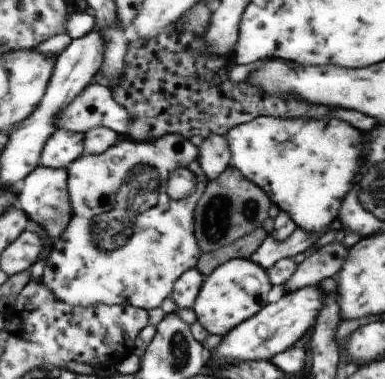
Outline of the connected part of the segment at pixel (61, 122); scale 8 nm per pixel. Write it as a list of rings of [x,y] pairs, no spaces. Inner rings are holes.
[[[92,81],[57,116],[53,126],[57,130],[76,133],[85,133],[103,126],[113,130],[121,138],[126,138],[129,122],[129,112],[115,102],[111,89]]]

